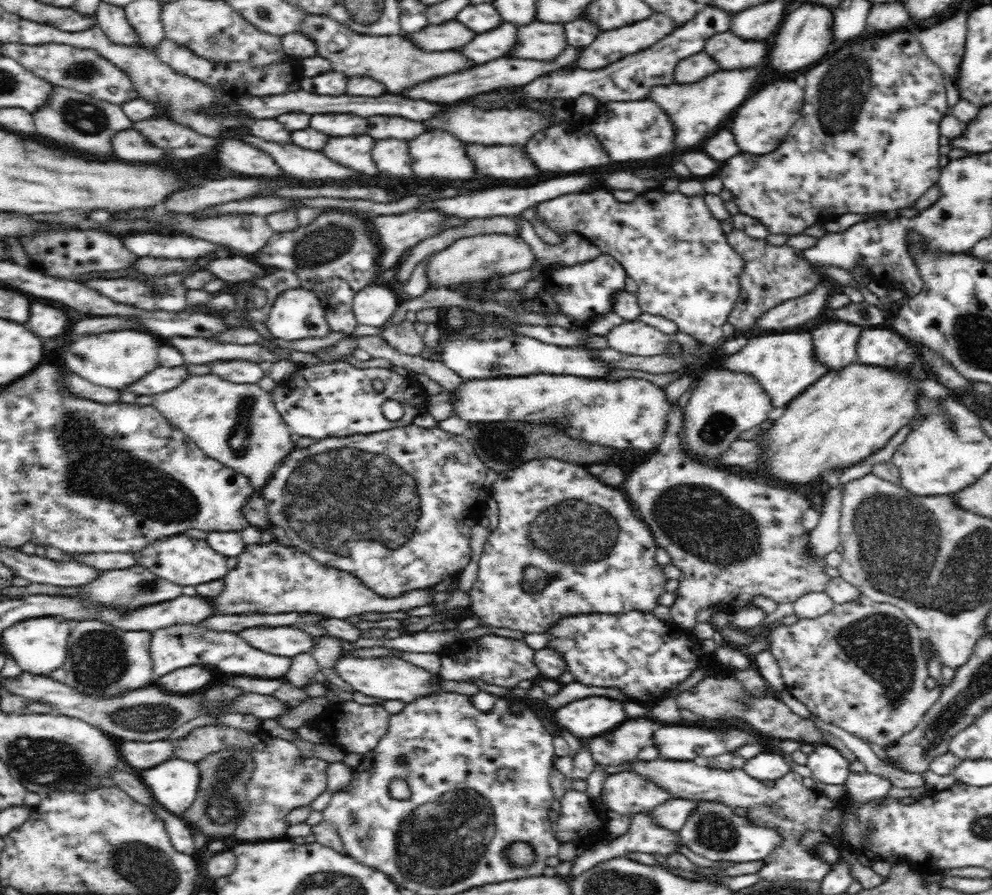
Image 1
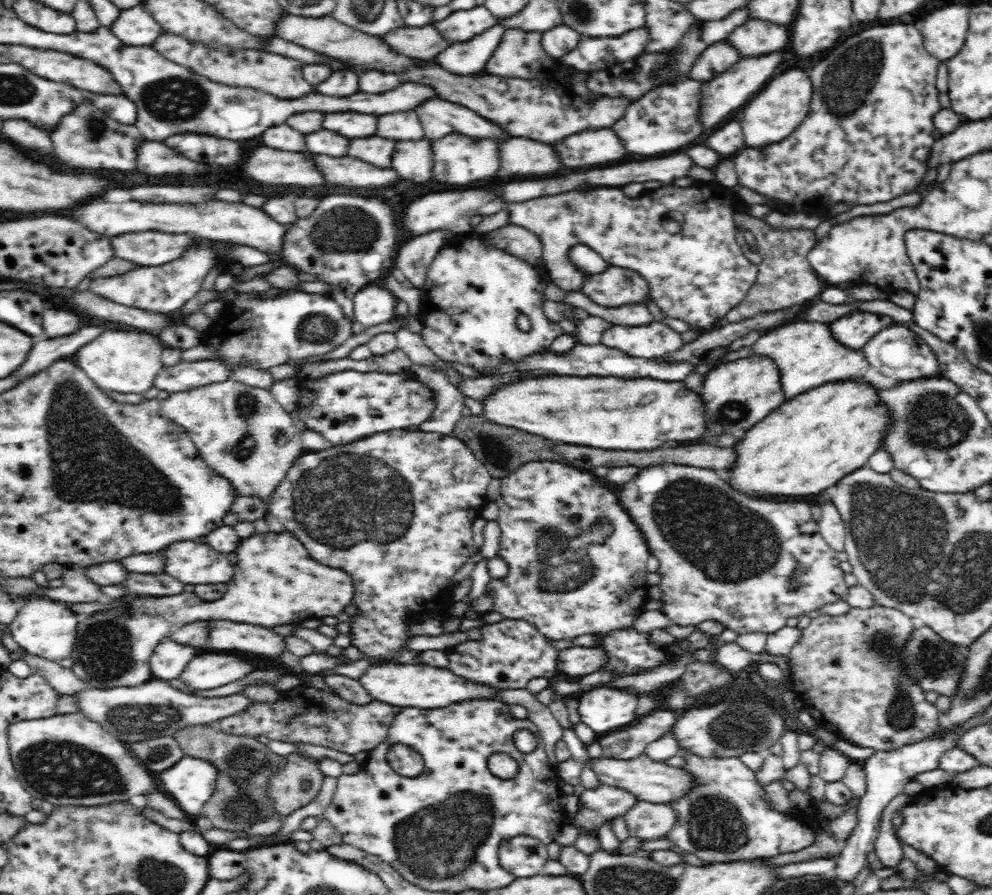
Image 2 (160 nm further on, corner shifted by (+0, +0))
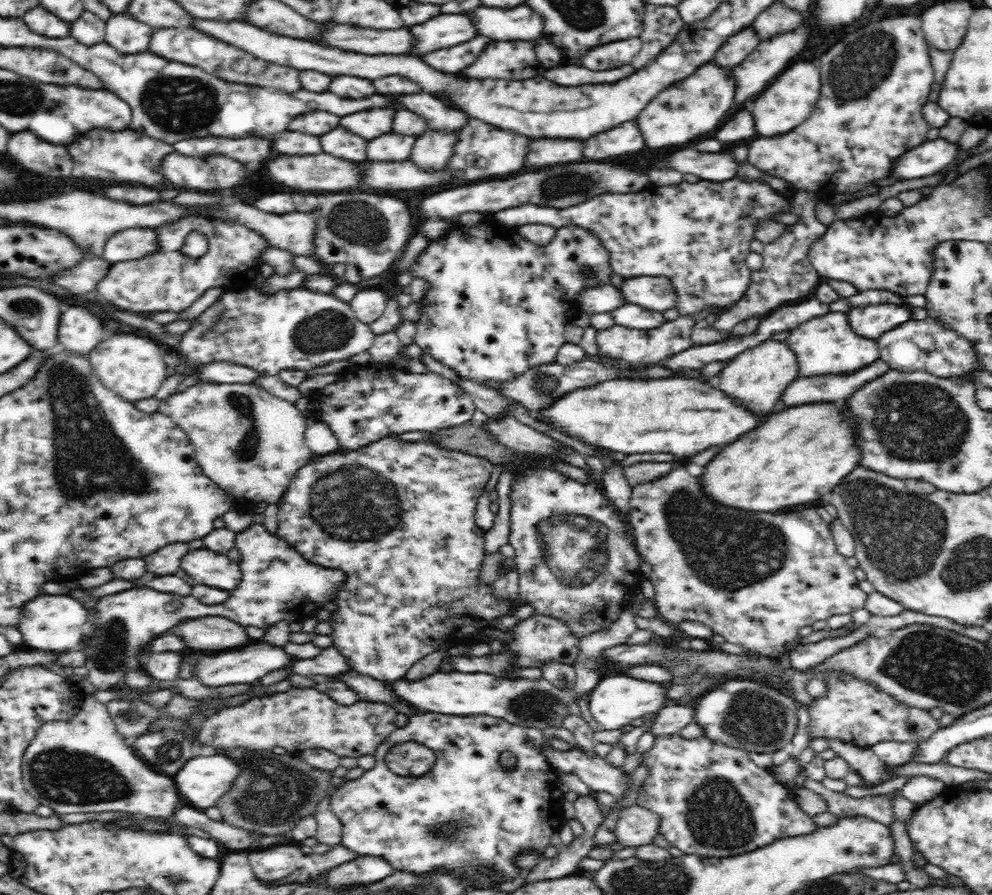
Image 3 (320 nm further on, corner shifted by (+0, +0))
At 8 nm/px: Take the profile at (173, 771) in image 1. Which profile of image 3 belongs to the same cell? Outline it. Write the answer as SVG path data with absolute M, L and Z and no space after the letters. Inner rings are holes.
M197 754L194 758L186 761L182 770L178 774L172 776L176 788L184 803L194 809L204 810L206 808L217 806L218 800L232 790L234 782L238 782L238 775L242 774L244 769L238 762L225 754L212 754L200 756Z

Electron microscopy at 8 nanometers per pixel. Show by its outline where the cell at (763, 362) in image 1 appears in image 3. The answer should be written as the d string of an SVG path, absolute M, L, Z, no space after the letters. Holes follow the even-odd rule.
M828 312L823 316L808 320L790 331L787 343L798 357L799 376L816 374L850 374L861 370L880 359L878 344L870 338L854 334L850 328L849 312Z

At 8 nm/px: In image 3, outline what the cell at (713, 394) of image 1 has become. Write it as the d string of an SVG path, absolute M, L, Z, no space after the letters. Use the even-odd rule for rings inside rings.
M768 339L738 354L738 357L732 359L718 374L719 378L715 383L720 390L739 400L741 404L746 404L755 414L770 414L786 386L799 377L799 371L798 357L787 341Z

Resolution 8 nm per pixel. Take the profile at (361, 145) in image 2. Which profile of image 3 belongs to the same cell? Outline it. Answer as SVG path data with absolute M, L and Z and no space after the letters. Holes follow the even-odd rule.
M384 134L368 142L368 158L378 162L400 162L408 160L414 136L402 136L402 134Z

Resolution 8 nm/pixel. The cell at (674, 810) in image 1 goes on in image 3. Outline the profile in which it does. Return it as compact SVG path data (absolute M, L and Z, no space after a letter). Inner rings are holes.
M640 805L625 808L620 811L612 832L623 848L652 844L654 837L659 834L658 815Z

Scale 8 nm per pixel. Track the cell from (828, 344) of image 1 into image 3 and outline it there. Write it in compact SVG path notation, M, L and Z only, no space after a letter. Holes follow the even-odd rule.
M904 301L896 304L870 304L849 310L850 324L860 336L878 340L882 332L894 330L902 324L912 320L912 307Z

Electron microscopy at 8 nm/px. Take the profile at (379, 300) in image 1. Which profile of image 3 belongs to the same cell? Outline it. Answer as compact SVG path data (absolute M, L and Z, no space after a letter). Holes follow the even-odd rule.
M360 287L348 304L358 321L366 325L376 322L384 313L388 298L376 287Z

